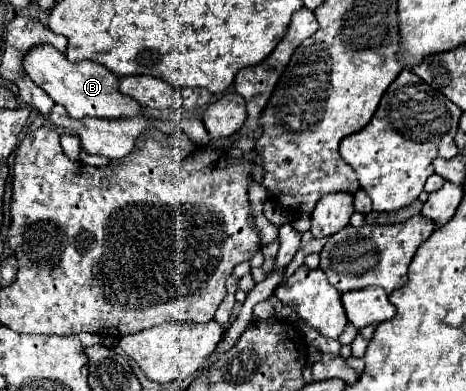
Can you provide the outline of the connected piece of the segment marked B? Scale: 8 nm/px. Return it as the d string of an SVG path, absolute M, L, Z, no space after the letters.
M38 45L34 49L28 51L28 55L24 57L24 71L26 75L36 83L40 85L50 97L54 103L60 103L66 107L66 111L70 113L72 119L82 119L82 117L102 117L102 119L124 119L124 117L146 117L146 119L152 119L150 115L144 113L142 105L126 95L122 95L118 91L118 77L114 73L110 73L106 67L94 63L94 61L80 61L80 63L70 63L58 49L54 49L52 45Z

